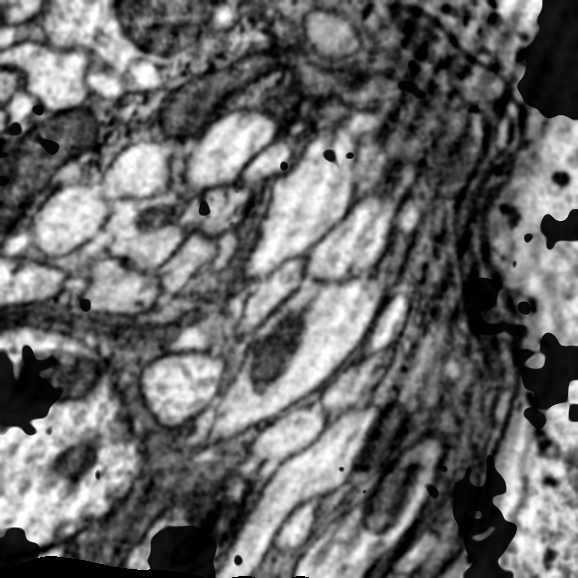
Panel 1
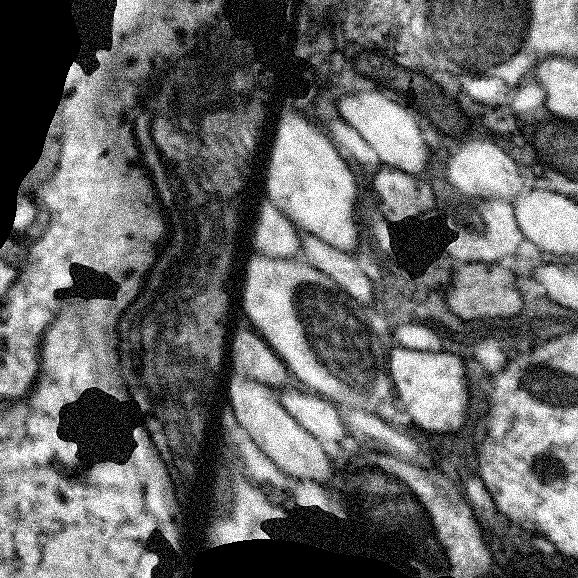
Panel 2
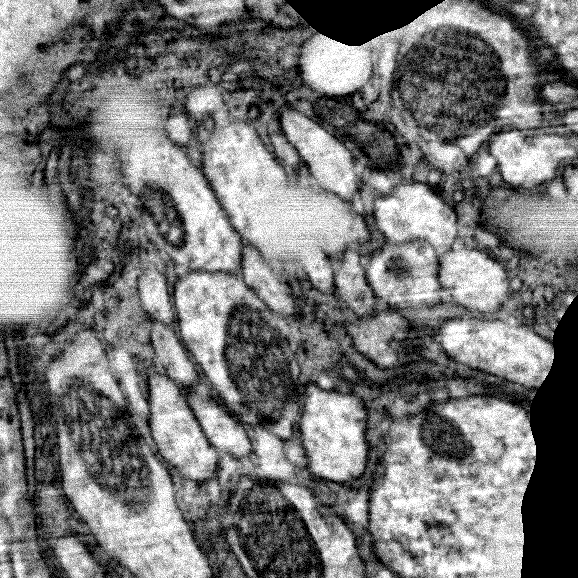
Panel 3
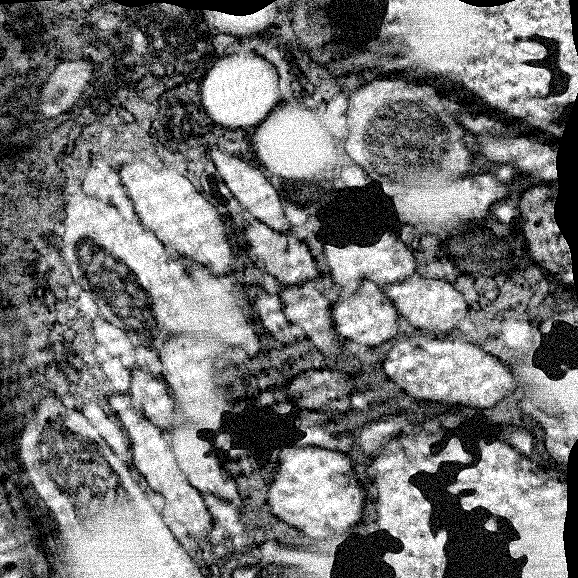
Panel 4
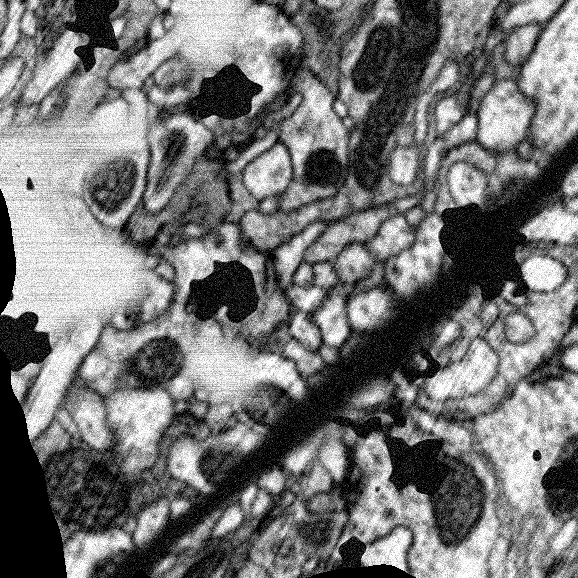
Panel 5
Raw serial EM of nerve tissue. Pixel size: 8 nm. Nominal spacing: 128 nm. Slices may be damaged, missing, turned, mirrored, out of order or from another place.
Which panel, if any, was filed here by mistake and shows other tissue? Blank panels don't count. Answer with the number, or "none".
5

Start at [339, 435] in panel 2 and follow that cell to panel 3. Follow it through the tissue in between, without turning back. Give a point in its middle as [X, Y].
[225, 433]

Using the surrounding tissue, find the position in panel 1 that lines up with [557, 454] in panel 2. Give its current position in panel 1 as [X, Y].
[77, 440]

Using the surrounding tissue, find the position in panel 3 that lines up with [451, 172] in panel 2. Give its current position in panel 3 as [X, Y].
[400, 229]

